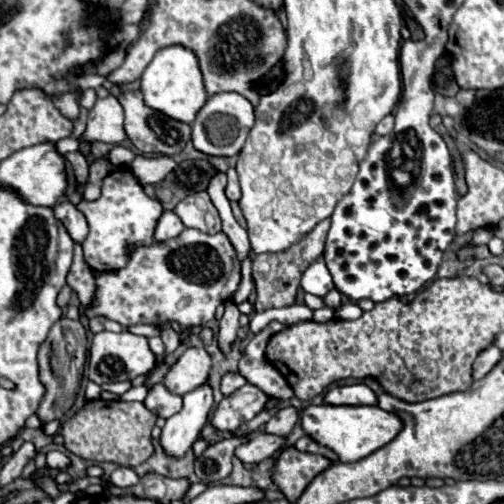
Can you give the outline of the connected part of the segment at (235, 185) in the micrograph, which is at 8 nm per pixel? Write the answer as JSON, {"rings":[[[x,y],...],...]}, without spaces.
{"rings":[[[229,168],[229,170],[227,170],[227,174],[229,174],[229,182],[227,182],[227,198],[233,202],[233,200],[239,200],[239,198],[241,198],[239,182],[237,182],[235,168]]]}

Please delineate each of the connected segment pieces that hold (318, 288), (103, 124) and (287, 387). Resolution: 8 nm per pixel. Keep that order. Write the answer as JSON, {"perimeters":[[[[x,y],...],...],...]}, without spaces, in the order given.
{"perimeters":[[[[319,258],[317,262],[313,262],[305,272],[303,272],[303,278],[301,278],[301,288],[309,294],[315,294],[315,296],[325,296],[329,290],[333,290],[333,280],[331,280],[331,274],[323,262],[323,258]]],[[[115,96],[99,98],[95,106],[89,110],[87,128],[81,136],[89,142],[105,142],[105,144],[119,144],[127,138],[123,128],[123,108]]],[[[271,322],[261,334],[255,334],[251,338],[251,342],[247,344],[243,358],[239,360],[239,372],[257,388],[261,388],[267,396],[279,398],[279,400],[289,400],[295,396],[295,392],[291,390],[291,384],[283,378],[283,374],[279,374],[279,370],[275,370],[275,366],[263,362],[263,338],[283,330],[285,326],[279,322]]]]}

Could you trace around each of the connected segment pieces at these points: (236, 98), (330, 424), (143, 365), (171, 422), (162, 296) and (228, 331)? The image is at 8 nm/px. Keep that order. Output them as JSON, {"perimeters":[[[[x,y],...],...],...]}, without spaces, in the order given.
{"perimeters":[[[[221,92],[209,98],[205,106],[199,110],[197,118],[191,124],[191,140],[193,146],[207,156],[237,156],[253,124],[255,124],[253,104],[241,94]]],[[[309,406],[301,412],[303,430],[319,444],[337,452],[341,462],[357,462],[375,450],[389,444],[401,430],[403,422],[395,412],[381,410],[379,406]]],[[[127,330],[115,334],[115,332],[99,332],[95,334],[89,350],[89,364],[87,364],[87,374],[89,380],[95,384],[105,384],[105,382],[125,382],[133,380],[141,374],[147,374],[155,366],[155,354],[149,350],[147,338],[135,336]]],[[[203,384],[183,394],[183,408],[179,414],[167,418],[161,432],[161,446],[171,458],[183,458],[199,438],[203,426],[213,410],[213,392],[209,384]]],[[[185,228],[171,242],[153,242],[151,246],[127,246],[127,266],[117,272],[103,272],[95,278],[95,292],[89,306],[83,306],[87,318],[103,316],[119,322],[121,326],[131,324],[159,324],[159,322],[177,322],[185,328],[205,326],[213,320],[215,310],[221,302],[231,298],[241,284],[241,262],[237,252],[225,232],[205,234],[195,228]]],[[[227,304],[225,314],[219,322],[219,334],[217,334],[217,342],[223,354],[229,354],[235,340],[237,340],[237,330],[239,330],[239,310],[233,304]]]]}

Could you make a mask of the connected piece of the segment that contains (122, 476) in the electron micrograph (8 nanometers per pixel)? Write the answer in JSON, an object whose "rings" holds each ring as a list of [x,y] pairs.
{"rings":[[[119,466],[117,470],[113,470],[113,474],[109,476],[111,484],[113,486],[119,486],[119,488],[129,488],[129,486],[135,486],[139,482],[139,476],[133,472],[133,468],[127,468],[127,466]]]}

